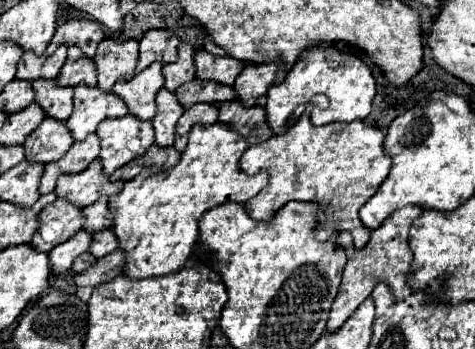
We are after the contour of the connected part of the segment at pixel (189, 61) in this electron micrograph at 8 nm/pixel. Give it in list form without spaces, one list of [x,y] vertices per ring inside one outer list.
[[[183,41],[179,45],[179,57],[175,63],[169,63],[163,67],[165,75],[165,87],[175,91],[179,85],[195,79],[195,47],[189,41]]]

